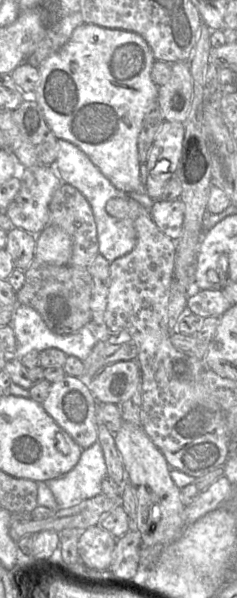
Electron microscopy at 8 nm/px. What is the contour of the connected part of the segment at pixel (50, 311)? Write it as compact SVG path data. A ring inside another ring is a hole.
M35 257L24 274L25 283L16 292L17 305L35 309L53 333L70 335L91 321L92 278L86 267L57 266Z

